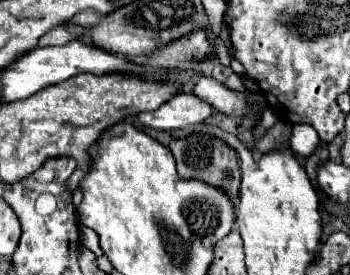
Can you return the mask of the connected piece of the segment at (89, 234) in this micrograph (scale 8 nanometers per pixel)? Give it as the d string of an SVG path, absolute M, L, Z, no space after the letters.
M80 227L80 243L88 247L92 253L96 253L96 257L102 255L102 249L98 245L98 235L90 227Z

